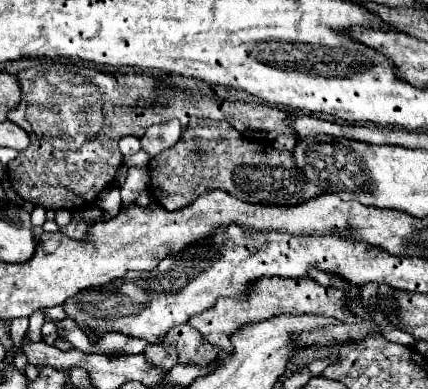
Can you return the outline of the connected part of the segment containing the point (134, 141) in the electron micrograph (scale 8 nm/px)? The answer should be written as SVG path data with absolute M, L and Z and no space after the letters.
M127 135L127 137L123 137L123 139L121 139L121 153L123 153L125 157L129 157L129 155L137 153L139 149L141 149L141 147L139 147L139 139L137 139L137 137Z

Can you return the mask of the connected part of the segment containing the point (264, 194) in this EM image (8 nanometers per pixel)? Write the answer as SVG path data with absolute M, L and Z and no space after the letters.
M191 117L175 147L161 151L149 161L151 195L167 211L193 203L209 189L221 189L247 203L297 205L321 193L295 167L291 151L277 151L267 141L251 141L227 121Z

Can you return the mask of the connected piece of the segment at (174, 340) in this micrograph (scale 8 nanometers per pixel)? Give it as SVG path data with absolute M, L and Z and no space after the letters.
M189 325L173 327L165 335L163 345L173 345L179 351L179 365L209 365L219 357L219 347L211 345Z

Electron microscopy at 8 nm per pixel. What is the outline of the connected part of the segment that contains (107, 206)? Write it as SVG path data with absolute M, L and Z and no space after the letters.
M111 185L107 187L101 195L99 195L99 201L97 205L105 211L105 217L103 219L111 219L113 215L119 213L121 209L121 197L119 197L119 187L117 185Z

